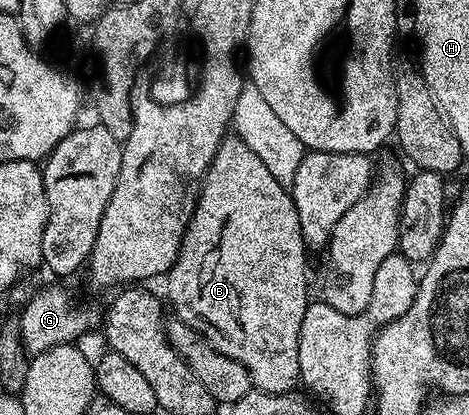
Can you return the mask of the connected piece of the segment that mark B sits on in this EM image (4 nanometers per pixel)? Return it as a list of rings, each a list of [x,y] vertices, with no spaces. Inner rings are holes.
[[[228,135],[223,138],[222,143],[220,143],[217,147],[217,153],[213,155],[213,159],[209,163],[207,173],[203,177],[203,184],[199,186],[199,201],[195,205],[195,210],[193,211],[193,215],[191,216],[191,222],[189,223],[189,227],[187,228],[185,235],[183,236],[183,242],[181,243],[181,247],[179,248],[179,254],[177,255],[177,259],[173,263],[173,267],[167,274],[165,274],[168,297],[166,297],[166,300],[169,302],[169,305],[169,300],[171,300],[171,305],[173,308],[175,308],[174,316],[178,318],[178,320],[184,321],[185,324],[189,327],[193,327],[193,331],[197,331],[202,337],[206,339],[207,342],[209,342],[209,344],[211,344],[213,347],[217,347],[217,351],[221,351],[223,355],[229,355],[229,359],[237,359],[237,363],[241,363],[241,365],[245,367],[245,371],[249,371],[249,375],[251,376],[251,384],[256,390],[258,390],[258,392],[291,393],[292,390],[294,390],[294,385],[296,384],[298,386],[301,381],[298,365],[298,336],[301,334],[301,321],[305,316],[306,307],[309,302],[309,296],[307,296],[307,252],[309,252],[309,249],[303,239],[301,223],[299,222],[299,212],[297,211],[297,207],[295,206],[294,199],[291,198],[288,186],[277,183],[277,179],[273,179],[273,174],[271,174],[269,170],[267,170],[265,163],[261,163],[260,157],[258,157],[253,151],[251,151],[239,136]]]

